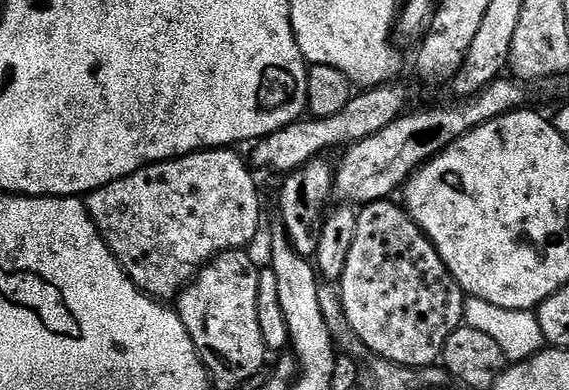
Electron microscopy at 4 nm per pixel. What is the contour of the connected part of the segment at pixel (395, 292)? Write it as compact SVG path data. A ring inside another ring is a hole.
M395 200L368 202L358 211L357 236L353 236L353 248L349 248L349 260L345 260L345 272L339 277L337 289L343 299L347 322L360 340L372 354L398 366L434 367L442 359L445 340L453 336L458 326L464 325L463 289L449 268L445 268L427 234Z

